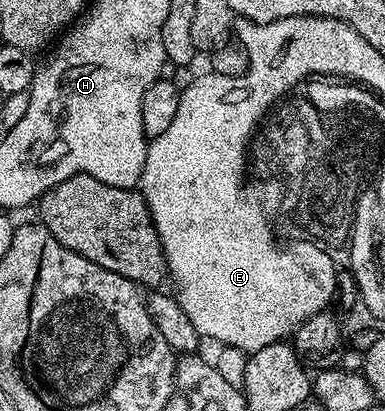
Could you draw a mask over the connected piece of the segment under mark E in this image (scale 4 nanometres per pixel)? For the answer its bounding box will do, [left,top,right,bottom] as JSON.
[139,16,358,388]

